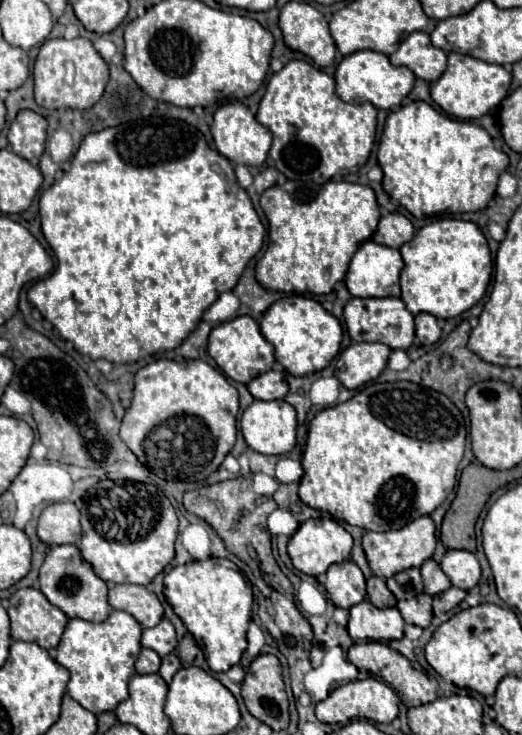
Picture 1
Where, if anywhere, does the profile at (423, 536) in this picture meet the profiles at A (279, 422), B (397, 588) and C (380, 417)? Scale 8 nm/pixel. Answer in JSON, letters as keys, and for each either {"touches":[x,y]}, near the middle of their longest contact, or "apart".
{"A":"apart","B":{"touches":[402,571]},"C":{"touches":[400,527]}}

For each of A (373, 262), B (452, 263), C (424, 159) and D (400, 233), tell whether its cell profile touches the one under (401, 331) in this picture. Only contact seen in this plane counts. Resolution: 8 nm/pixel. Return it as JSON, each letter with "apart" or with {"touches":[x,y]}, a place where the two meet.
{"A":{"touches":[374,297]},"B":{"touches":[406,307]},"C":"apart","D":"apart"}

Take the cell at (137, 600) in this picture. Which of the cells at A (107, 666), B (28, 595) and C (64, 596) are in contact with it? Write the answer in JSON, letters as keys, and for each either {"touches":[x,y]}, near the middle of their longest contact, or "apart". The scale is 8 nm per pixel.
{"A":{"touches":[129,614]},"B":"apart","C":{"touches":[107,598]}}

